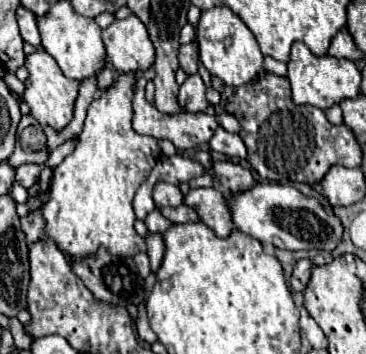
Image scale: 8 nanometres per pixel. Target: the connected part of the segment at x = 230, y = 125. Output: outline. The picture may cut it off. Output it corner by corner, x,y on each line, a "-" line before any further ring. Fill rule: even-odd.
227,113
226,114
216,114
215,117
217,117
219,126
223,127
225,130
231,133
239,134
240,124
233,115
227,114

